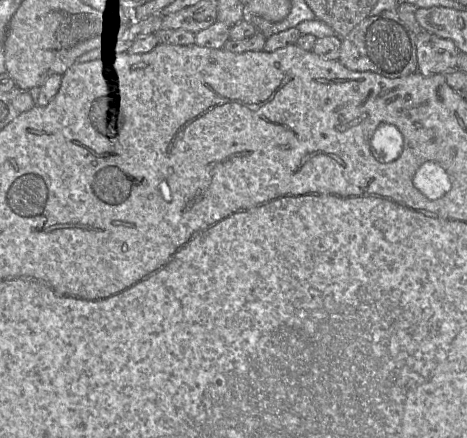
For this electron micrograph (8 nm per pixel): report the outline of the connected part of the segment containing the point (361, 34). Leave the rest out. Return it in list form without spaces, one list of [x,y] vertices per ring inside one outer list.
[[[395,11],[368,16],[341,39],[338,61],[352,71],[374,72],[387,78],[400,78],[418,70],[416,33]]]

